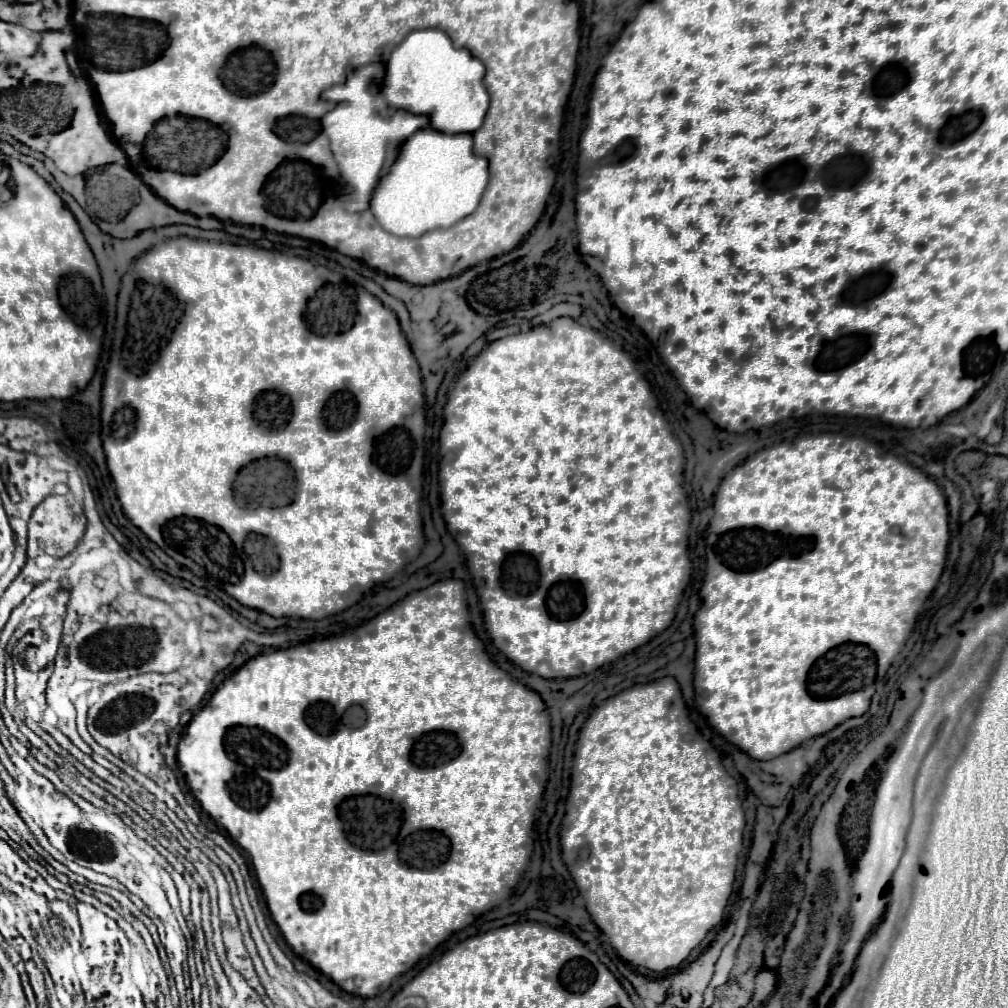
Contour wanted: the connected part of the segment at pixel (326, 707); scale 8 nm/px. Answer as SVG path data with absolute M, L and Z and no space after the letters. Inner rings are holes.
M443 580L427 590L411 593L375 616L367 632L361 628L361 634L325 638L251 658L231 678L223 680L211 700L193 716L177 748L179 770L187 778L201 808L249 854L267 908L293 952L315 968L323 964L319 970L355 996L373 998L387 990L395 976L431 954L453 932L500 906L515 890L533 850L533 812L547 782L547 756L551 748L549 714L537 692L515 682L489 660L479 638L473 634L463 596L465 584L461 580ZM479 892L483 892L483 900L475 900Z

